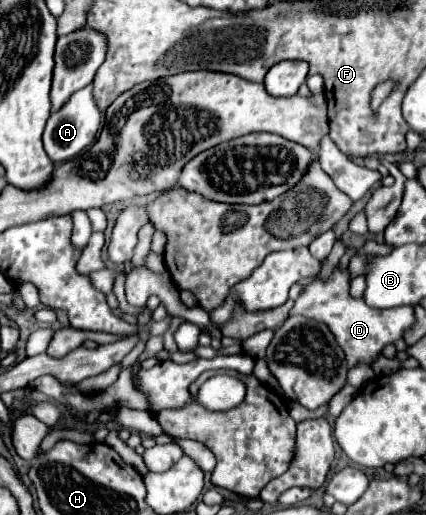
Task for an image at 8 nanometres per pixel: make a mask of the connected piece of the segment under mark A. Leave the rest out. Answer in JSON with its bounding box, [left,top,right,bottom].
[43,86,101,164]

